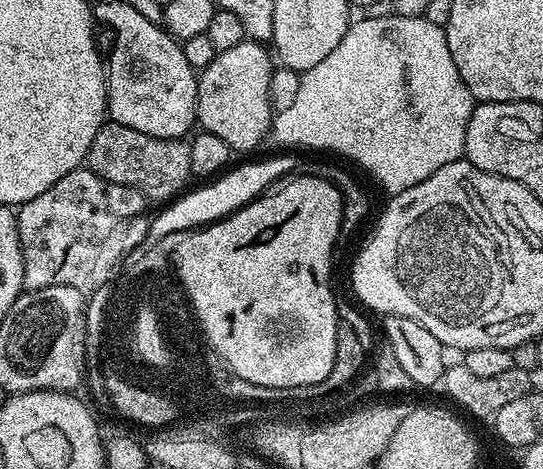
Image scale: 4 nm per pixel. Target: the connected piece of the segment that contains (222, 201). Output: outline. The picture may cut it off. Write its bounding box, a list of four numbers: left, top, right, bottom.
[147,152,295,240]

